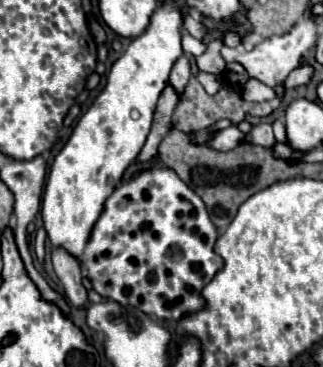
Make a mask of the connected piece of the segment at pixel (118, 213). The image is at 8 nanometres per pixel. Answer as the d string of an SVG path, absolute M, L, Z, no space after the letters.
M157 166L127 178L113 190L91 230L81 266L87 270L93 290L103 298L113 298L123 306L135 306L159 320L179 322L205 308L201 290L223 268L223 258L213 248L215 242L217 228L209 220L205 202L171 168Z

